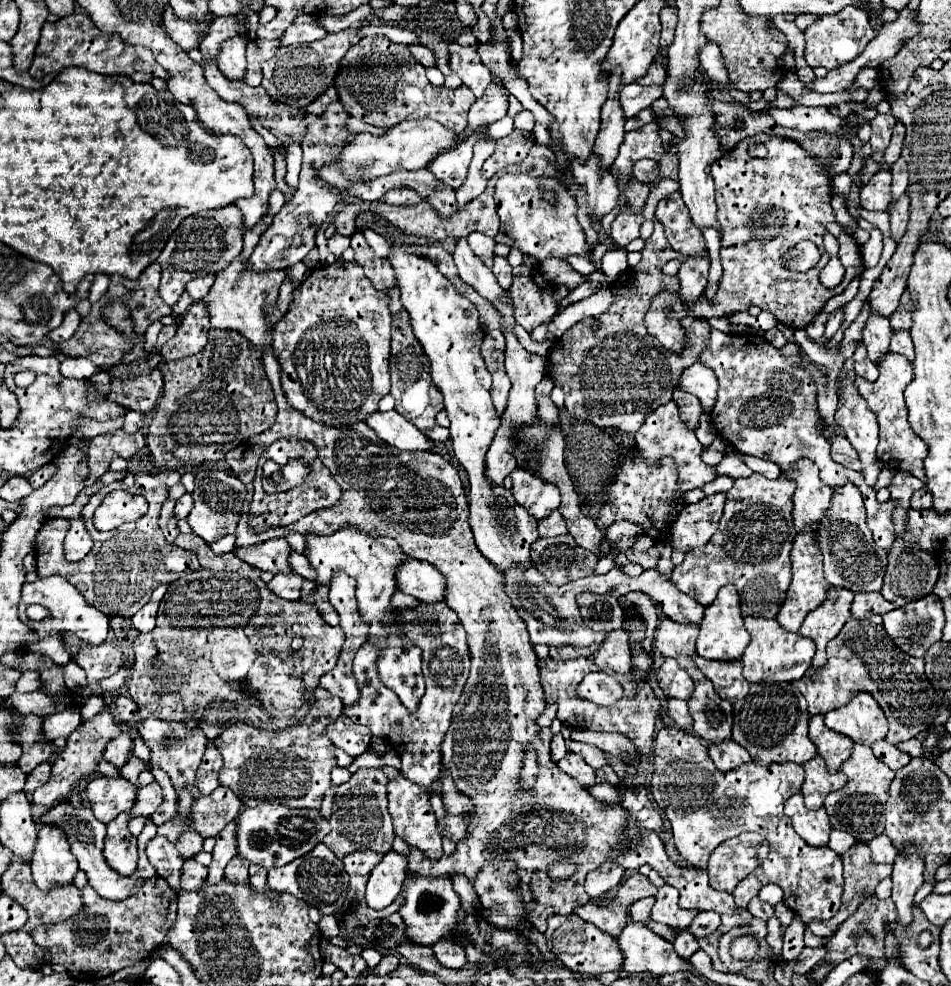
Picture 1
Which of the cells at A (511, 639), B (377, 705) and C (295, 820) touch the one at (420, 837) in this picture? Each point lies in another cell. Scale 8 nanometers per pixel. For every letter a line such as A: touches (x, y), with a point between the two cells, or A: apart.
A: touches (425, 855)
B: touches (414, 781)
C: apart

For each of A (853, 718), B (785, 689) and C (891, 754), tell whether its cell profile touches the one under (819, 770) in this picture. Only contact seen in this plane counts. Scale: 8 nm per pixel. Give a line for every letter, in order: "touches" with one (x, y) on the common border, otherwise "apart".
A: apart
B: touches (809, 759)
C: apart

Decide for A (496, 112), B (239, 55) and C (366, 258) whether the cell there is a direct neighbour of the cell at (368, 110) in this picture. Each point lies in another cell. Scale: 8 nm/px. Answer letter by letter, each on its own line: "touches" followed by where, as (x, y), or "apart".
A: touches (467, 114)
B: apart
C: apart

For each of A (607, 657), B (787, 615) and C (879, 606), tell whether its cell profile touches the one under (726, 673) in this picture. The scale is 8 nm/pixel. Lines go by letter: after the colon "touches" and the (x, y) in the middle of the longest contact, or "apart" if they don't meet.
A: apart
B: apart
C: apart

